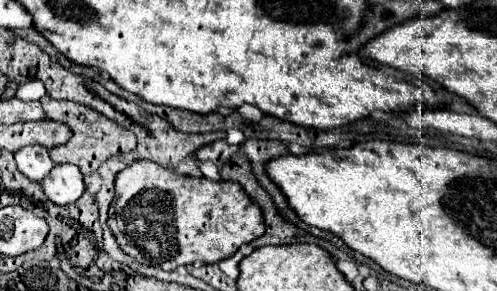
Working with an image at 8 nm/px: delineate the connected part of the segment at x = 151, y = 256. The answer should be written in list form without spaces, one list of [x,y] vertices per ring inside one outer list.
[[[139,160],[129,168],[121,170],[115,178],[115,208],[109,208],[107,220],[119,248],[129,254],[133,260],[145,266],[159,266],[167,272],[179,266],[191,266],[195,262],[201,264],[217,264],[225,258],[231,258],[241,244],[249,244],[251,240],[263,236],[265,222],[261,210],[251,202],[245,190],[235,182],[213,182],[207,178],[179,176],[169,168],[163,168],[155,162]]]

